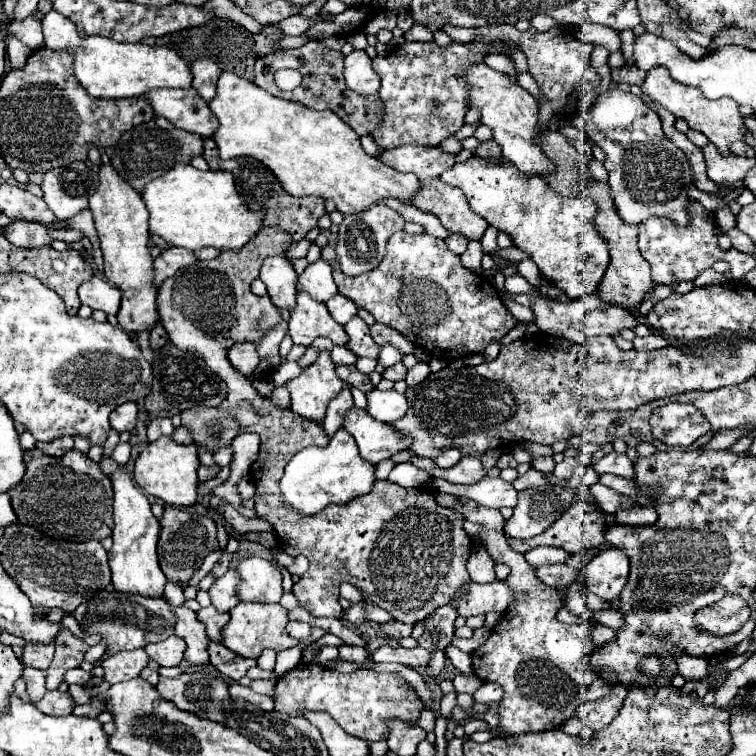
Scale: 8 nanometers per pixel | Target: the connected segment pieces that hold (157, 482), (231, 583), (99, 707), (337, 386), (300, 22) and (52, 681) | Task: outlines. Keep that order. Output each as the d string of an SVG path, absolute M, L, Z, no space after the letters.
M160 437L154 443L148 443L146 449L138 455L134 465L134 481L152 497L162 499L166 505L192 507L198 497L198 453L194 445L178 445L172 439Z
M228 569L222 577L218 577L214 581L214 585L210 587L208 595L212 599L212 605L220 611L220 613L228 613L234 605L240 603L238 599L238 585L240 585L240 575L236 569Z
M92 699L88 705L76 705L74 707L74 715L78 715L78 717L98 717L98 713L100 711L104 711L104 703L100 703L98 699Z
M322 351L320 357L302 369L302 373L286 383L290 391L290 409L306 419L322 421L328 403L340 393L344 381L334 373L334 363L328 351Z
M292 15L288 19L282 19L280 23L276 23L276 27L284 33L284 35L302 35L316 19L322 19L320 15L316 15L314 19L304 19L300 15Z
M62 629L56 635L54 659L52 659L50 667L46 669L46 687L58 689L58 685L64 681L64 673L74 667L80 667L80 663L84 661L86 649L88 649L88 645L84 639L72 635L70 629Z

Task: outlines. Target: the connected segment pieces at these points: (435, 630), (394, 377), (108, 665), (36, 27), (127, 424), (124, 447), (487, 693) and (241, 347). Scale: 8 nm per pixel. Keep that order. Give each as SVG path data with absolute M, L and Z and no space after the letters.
M448 603L436 609L428 619L414 625L414 637L426 649L444 649L454 637L454 619L456 609Z
M396 363L394 367L386 369L382 377L390 379L390 381L400 381L400 379L404 379L404 377L406 377L406 367L404 367L404 363Z
M142 647L134 649L134 651L120 651L102 661L104 679L108 683L120 683L120 681L134 679L140 675L140 671L146 667L146 663L148 663L148 655Z
M32 13L30 17L22 19L22 21L12 21L8 25L8 31L12 31L22 43L26 43L30 49L38 49L44 45L44 37L42 37L42 27L40 27L40 19Z
M126 401L122 403L120 407L116 407L110 415L110 425L112 429L116 429L118 433L122 431L132 431L134 425L136 425L136 413L138 413L138 407L136 403L132 401Z
M118 443L116 447L114 447L114 451L112 451L112 459L116 461L116 463L128 463L128 459L130 459L130 445L128 443Z
M482 683L482 687L472 697L474 697L476 703L489 704L491 702L500 702L502 691L500 691L500 685L496 685L496 683Z
M236 343L228 349L228 361L232 363L232 367L236 367L238 373L242 375L252 375L254 369L258 367L258 359L256 359L256 351L252 347L252 343Z

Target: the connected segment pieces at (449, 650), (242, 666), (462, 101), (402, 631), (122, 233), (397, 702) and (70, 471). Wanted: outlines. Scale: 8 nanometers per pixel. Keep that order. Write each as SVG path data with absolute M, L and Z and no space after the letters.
M446 647L446 655L448 655L448 659L452 661L452 665L460 671L460 673L472 673L472 663L470 663L470 655L468 653L462 653L460 649L456 649L456 647Z
M208 639L208 655L210 655L210 663L226 677L230 679L240 679L246 675L246 671L256 665L256 661L252 659L240 659L236 653L228 651L222 643L216 643L212 639Z
M434 41L404 43L396 53L374 57L372 67L382 81L378 99L384 103L382 121L372 133L376 145L382 149L406 143L434 147L442 139L452 137L464 125L464 115L468 111L468 93L460 79L460 69L480 63L488 47L488 43L452 43L448 47L438 47Z
M390 621L390 623L382 625L382 631L384 631L388 637L402 639L402 637L410 637L412 625L406 625L406 623L400 623L400 621Z
M110 163L100 165L100 185L96 193L90 197L90 211L94 215L94 225L100 237L102 253L104 253L104 275L106 279L122 291L122 305L118 311L118 323L126 331L142 331L150 329L158 323L156 311L156 289L152 287L154 267L148 249L148 209L144 207L140 193L126 183L110 167Z
M300 663L292 671L284 673L274 687L274 709L290 717L302 717L304 711L326 711L348 735L366 741L384 741L388 735L386 719L396 715L408 723L416 723L422 701L414 687L398 673L374 673L354 671L336 673L318 663Z
M24 449L24 465L26 473L22 481L8 489L12 509L20 523L28 523L30 527L36 527L38 531L54 537L54 539L66 539L66 541L102 541L112 535L112 485L110 479L100 471L100 467L78 449L70 449L60 457L50 457L46 453L40 453L40 449Z

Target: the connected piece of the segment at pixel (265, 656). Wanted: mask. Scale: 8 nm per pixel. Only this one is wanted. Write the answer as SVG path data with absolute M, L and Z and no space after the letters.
M266 649L260 657L258 657L258 667L260 669L274 669L274 665L276 665L276 651L272 651L272 649Z

